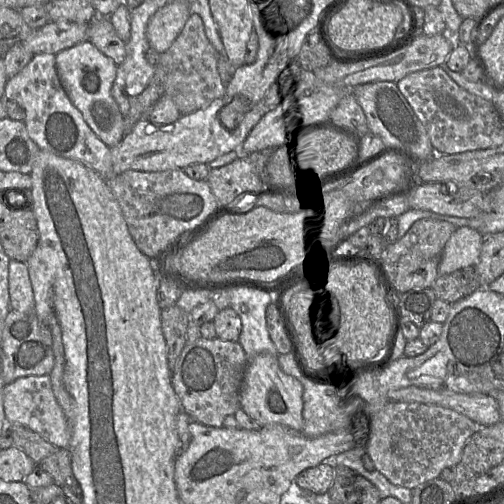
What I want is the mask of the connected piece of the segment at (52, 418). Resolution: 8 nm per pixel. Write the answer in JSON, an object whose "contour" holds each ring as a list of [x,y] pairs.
{"contour":[[[49,375],[24,376],[6,384],[3,390],[3,406],[10,423],[30,428],[56,447],[69,448],[71,432],[65,413],[53,392]]]}

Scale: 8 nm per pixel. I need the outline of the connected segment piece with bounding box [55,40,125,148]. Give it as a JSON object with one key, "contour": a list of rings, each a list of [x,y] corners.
{"contour":[[[84,40],[55,55],[55,67],[64,90],[81,112],[93,132],[110,148],[118,145],[125,135],[125,116],[112,96],[117,66],[89,40]]]}

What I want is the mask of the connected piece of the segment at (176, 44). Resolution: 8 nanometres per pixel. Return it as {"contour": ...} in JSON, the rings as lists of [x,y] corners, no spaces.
{"contour":[[[192,13],[171,46],[160,53],[165,72],[164,94],[174,101],[180,116],[205,108],[213,100],[224,97],[226,86],[218,72],[218,60],[219,55],[205,34],[201,17]]]}

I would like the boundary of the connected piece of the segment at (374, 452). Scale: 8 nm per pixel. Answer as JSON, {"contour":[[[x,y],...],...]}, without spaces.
{"contour":[[[388,402],[370,426],[364,450],[375,468],[392,484],[414,489],[439,478],[443,469],[460,463],[464,445],[477,428],[470,418],[448,408],[417,402]]]}

